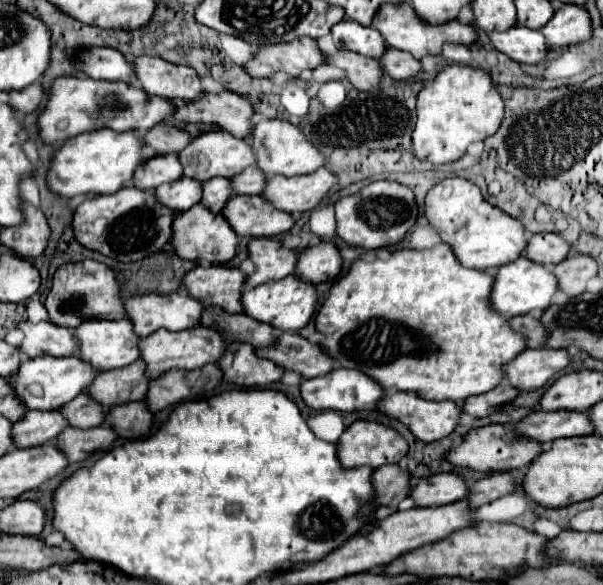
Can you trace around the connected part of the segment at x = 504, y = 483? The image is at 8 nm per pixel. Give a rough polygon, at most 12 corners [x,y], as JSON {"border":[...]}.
{"border":[[495,472],[471,486],[475,506],[515,492],[509,472]]}

